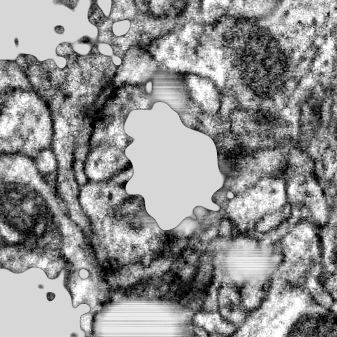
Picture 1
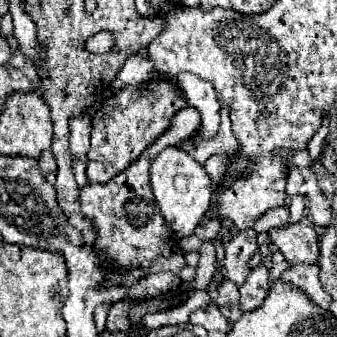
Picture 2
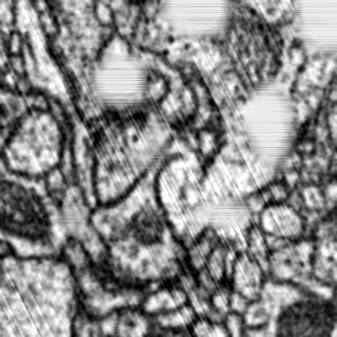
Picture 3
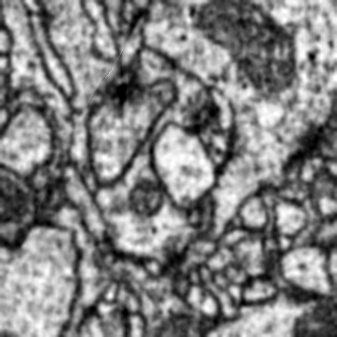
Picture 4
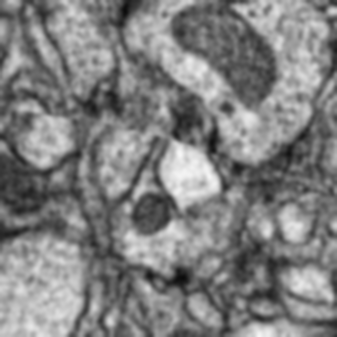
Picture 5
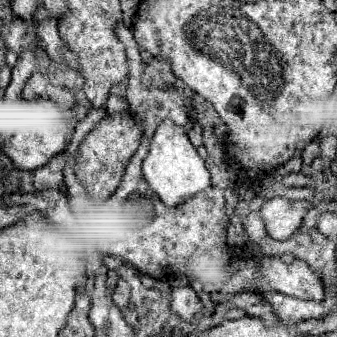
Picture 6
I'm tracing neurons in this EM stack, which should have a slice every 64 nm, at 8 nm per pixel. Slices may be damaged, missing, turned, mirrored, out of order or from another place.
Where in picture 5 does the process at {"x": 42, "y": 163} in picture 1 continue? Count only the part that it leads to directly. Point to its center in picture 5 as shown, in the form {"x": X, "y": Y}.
{"x": 59, "y": 177}

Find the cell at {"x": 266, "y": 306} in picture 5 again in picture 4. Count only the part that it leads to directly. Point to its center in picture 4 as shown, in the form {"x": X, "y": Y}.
{"x": 260, "y": 289}

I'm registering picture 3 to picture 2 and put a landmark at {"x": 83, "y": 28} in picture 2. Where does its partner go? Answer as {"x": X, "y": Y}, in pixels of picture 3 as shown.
{"x": 91, "y": 43}

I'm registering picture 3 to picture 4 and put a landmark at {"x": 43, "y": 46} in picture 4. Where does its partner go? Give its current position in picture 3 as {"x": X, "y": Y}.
{"x": 57, "y": 50}

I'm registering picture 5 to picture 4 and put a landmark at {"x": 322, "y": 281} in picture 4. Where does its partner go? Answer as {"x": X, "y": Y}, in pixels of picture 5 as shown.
{"x": 329, "y": 295}

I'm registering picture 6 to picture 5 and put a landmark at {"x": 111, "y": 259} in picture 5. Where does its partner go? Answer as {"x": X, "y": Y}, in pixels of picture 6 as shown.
{"x": 98, "y": 256}

